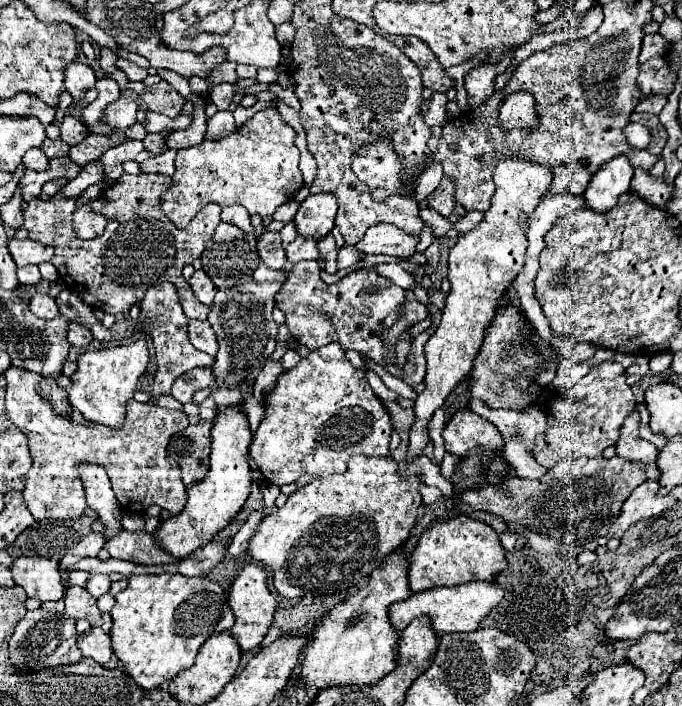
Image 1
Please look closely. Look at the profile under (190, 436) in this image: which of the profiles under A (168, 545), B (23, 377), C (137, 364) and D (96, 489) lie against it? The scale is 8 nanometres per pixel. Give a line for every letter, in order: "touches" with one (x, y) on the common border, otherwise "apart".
A: touches (209, 457)
B: touches (174, 458)
C: apart
D: apart

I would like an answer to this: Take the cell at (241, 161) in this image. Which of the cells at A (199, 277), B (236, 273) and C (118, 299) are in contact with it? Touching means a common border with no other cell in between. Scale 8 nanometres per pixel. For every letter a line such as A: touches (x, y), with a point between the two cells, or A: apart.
A: apart
B: apart
C: touches (191, 219)

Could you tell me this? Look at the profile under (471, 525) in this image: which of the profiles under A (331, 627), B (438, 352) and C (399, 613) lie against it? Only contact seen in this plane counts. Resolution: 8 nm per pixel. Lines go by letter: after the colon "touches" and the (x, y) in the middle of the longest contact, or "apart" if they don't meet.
A: touches (407, 576)
B: apart
C: touches (453, 585)

